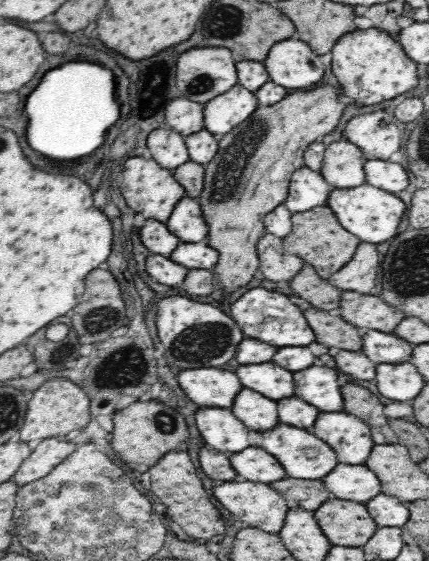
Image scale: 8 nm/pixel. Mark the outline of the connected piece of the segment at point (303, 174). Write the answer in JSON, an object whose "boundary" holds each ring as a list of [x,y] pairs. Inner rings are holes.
{"boundary":[[[304,165],[295,171],[284,205],[292,214],[326,206],[331,190],[332,186],[323,178],[323,174]]]}

